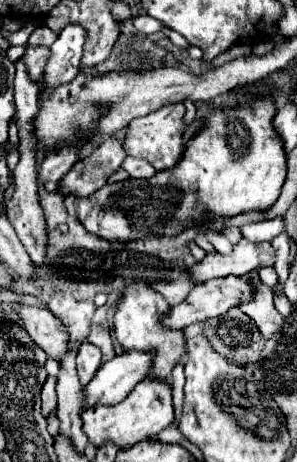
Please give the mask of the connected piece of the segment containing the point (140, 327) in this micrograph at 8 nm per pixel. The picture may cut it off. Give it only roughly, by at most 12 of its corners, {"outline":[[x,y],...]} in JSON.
{"outline":[[146,282],[126,284],[114,332],[124,350],[154,350],[156,380],[184,360],[184,332],[160,318],[168,302]]}

